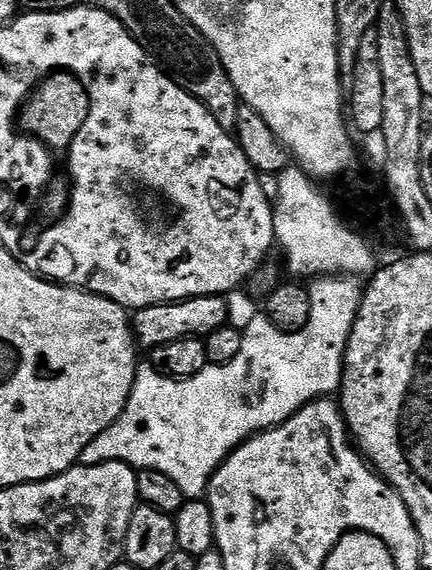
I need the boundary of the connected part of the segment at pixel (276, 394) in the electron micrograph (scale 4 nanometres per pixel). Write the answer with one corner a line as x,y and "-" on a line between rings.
328,275
326,277
316,277
310,282
309,292
311,294
311,318
304,329
297,333
285,333
279,329
266,316
260,315
257,319
253,319
253,323
249,323
249,327
243,330
243,343
241,352
237,355
237,359
233,359
224,365
208,364
205,371
201,371
192,377
177,378
166,377
164,373
160,373
154,365
150,363
140,364
135,370
135,383
133,391
129,395
129,399
125,403
125,407
121,411
121,415
111,426
105,431
101,431
101,435
97,435
97,439
93,439
93,443
89,443
89,447
85,447
81,451
78,459
80,465
100,465
106,461
123,461
126,465
134,467
136,470
142,471
152,469
153,471
161,471
165,475
169,475
169,479
173,479
173,483
177,483
177,487
181,487
184,498
199,499
206,494
207,485
211,482
211,477
217,472
220,465
227,460
228,455
234,449
239,448
243,442
248,441
250,437
254,437
256,433
262,433
265,429
274,429
276,425
282,425
284,421
290,417
298,409
304,409
311,401
330,398
332,395
338,394
343,383
343,360
347,351
347,344
351,339
351,332
355,326
355,320
359,314
359,308
363,302
363,294
365,285
358,277
350,275

